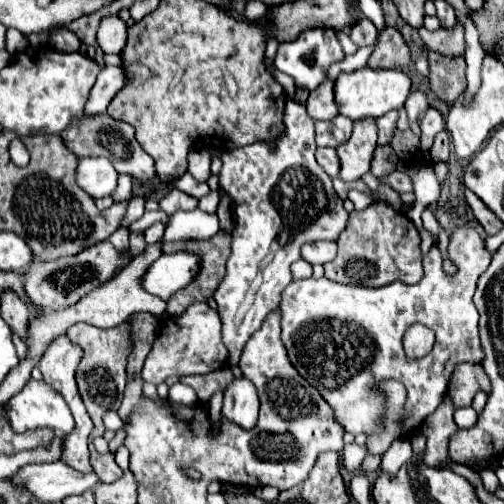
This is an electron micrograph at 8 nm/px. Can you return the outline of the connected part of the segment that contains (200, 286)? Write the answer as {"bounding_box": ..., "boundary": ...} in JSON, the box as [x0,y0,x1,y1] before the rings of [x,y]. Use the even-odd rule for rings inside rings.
{"bounding_box":[164,230,232,314],"boundary":[[[220,230],[214,238],[208,238],[208,240],[190,240],[190,242],[164,242],[164,254],[170,254],[170,252],[178,252],[178,250],[186,250],[186,252],[194,252],[200,256],[202,260],[202,272],[196,276],[194,282],[190,282],[186,288],[178,290],[178,294],[174,294],[170,300],[168,300],[168,314],[182,314],[190,304],[194,302],[208,302],[212,296],[214,296],[214,290],[220,286],[222,278],[226,276],[226,260],[230,258],[230,242],[232,242],[232,236],[224,230]]]}

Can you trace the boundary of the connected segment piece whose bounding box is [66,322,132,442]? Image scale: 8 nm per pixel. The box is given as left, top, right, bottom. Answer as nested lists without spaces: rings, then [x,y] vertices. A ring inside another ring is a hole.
[[[80,322],[80,324],[74,324],[66,334],[74,344],[78,344],[84,350],[76,370],[76,382],[78,382],[82,402],[86,404],[86,410],[94,422],[94,432],[90,436],[90,442],[92,442],[96,436],[104,434],[104,424],[102,424],[104,412],[120,408],[124,386],[126,386],[126,358],[132,350],[132,332],[128,324],[102,330],[102,328],[94,328],[90,324]]]

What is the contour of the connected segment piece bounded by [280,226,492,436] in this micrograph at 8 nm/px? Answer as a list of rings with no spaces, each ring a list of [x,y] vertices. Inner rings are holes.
[[[456,228],[450,234],[450,244],[448,244],[448,258],[456,266],[454,274],[454,284],[448,272],[444,272],[444,256],[434,244],[430,252],[424,256],[424,278],[414,284],[400,284],[392,282],[382,288],[362,288],[362,286],[344,286],[338,282],[332,282],[328,278],[306,278],[306,280],[292,280],[290,286],[282,292],[282,342],[288,350],[290,362],[294,368],[300,372],[302,378],[314,378],[316,390],[322,394],[322,398],[330,404],[334,410],[334,418],[342,424],[344,432],[350,434],[370,434],[370,432],[380,432],[383,430],[382,418],[385,413],[385,397],[375,391],[372,387],[380,380],[394,378],[400,380],[406,388],[406,402],[404,402],[404,412],[406,420],[402,424],[402,434],[410,434],[416,430],[416,426],[422,424],[422,420],[410,420],[414,412],[424,412],[430,414],[438,408],[442,398],[446,396],[446,386],[456,370],[458,364],[468,362],[474,366],[482,366],[484,360],[484,350],[480,346],[480,334],[478,330],[479,312],[474,305],[473,295],[476,290],[478,276],[488,268],[492,254],[484,246],[484,238],[474,230],[474,228]],[[412,324],[424,324],[436,334],[436,342],[432,350],[418,360],[412,360],[404,354],[402,348],[402,336]],[[350,392],[358,392],[357,397],[351,401],[351,409],[344,411],[342,415],[342,398],[348,398]]]

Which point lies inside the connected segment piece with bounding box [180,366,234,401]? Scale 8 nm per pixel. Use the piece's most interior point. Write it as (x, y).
(205, 386)

